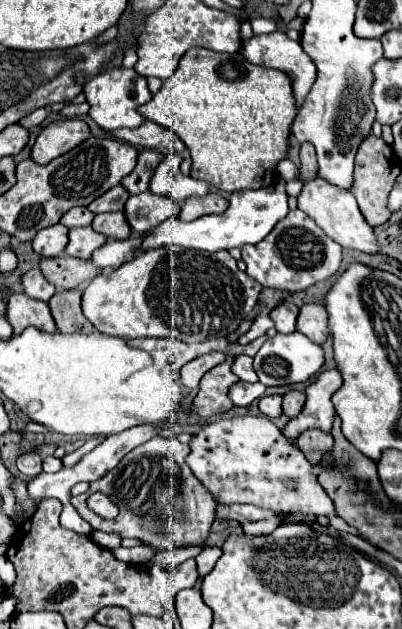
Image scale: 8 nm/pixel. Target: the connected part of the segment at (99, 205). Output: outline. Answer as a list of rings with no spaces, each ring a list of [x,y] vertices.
[[[122,185],[112,187],[110,191],[106,191],[104,195],[100,195],[96,201],[92,201],[92,205],[88,205],[88,209],[92,213],[112,213],[112,211],[124,211],[124,203],[128,199],[128,191]]]

